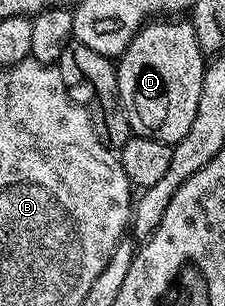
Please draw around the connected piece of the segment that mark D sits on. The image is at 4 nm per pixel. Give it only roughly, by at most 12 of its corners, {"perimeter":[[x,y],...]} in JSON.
{"perimeter":[[192,21],[142,26],[116,63],[138,138],[177,143],[207,56]]}

